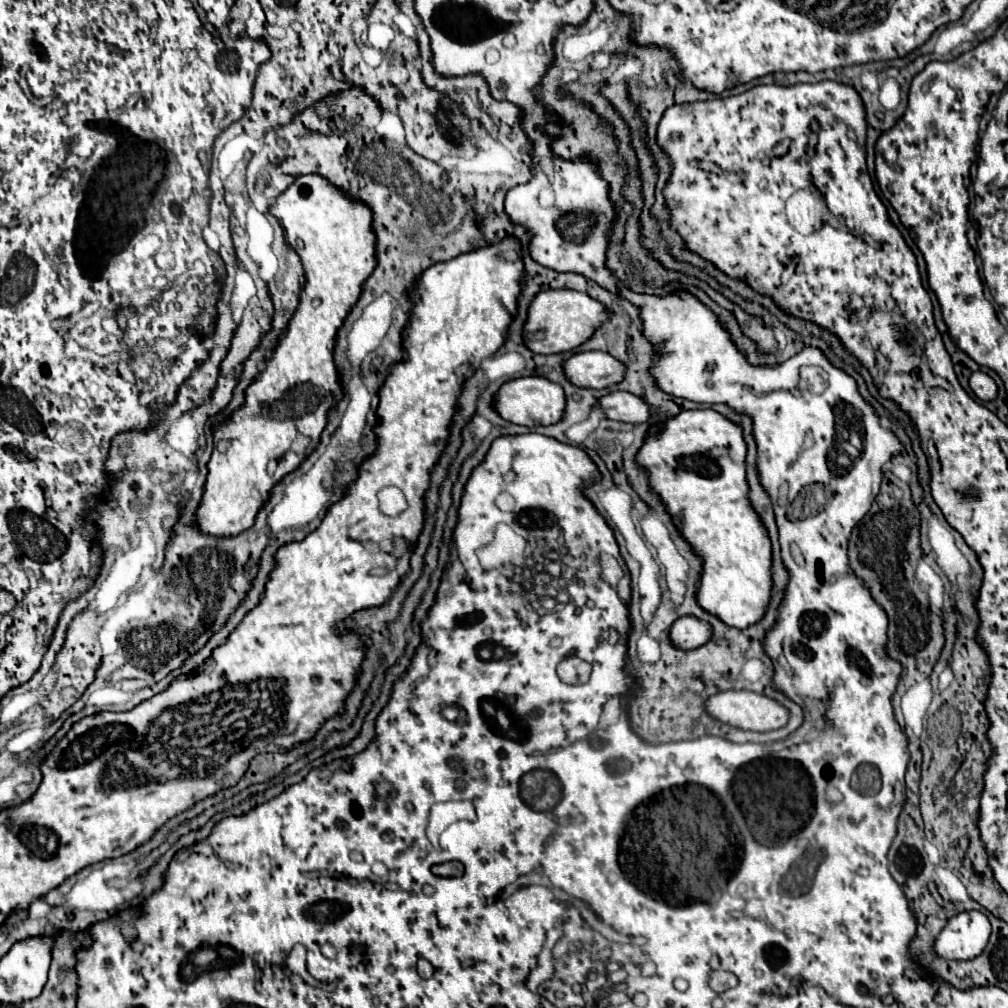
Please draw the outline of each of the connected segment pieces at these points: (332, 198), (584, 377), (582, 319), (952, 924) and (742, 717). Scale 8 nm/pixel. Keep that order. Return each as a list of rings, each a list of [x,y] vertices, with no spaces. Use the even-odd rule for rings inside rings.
[[[320,174],[300,176],[280,198],[276,198],[270,212],[284,226],[286,242],[300,254],[308,284],[304,286],[300,308],[296,310],[296,316],[292,316],[292,324],[288,324],[288,332],[280,338],[280,346],[266,362],[258,380],[246,390],[244,408],[234,412],[230,422],[220,424],[214,430],[214,452],[208,464],[210,474],[206,480],[206,494],[202,496],[202,504],[198,508],[200,530],[214,536],[236,536],[252,528],[260,508],[264,508],[270,500],[270,490],[286,474],[294,472],[320,444],[320,434],[328,424],[328,412],[344,398],[344,386],[340,384],[340,374],[334,362],[336,334],[356,306],[364,282],[372,276],[378,264],[370,206],[362,200],[350,198],[348,192],[340,190]],[[298,434],[310,440],[304,450],[296,448]]]
[[[582,352],[564,362],[564,372],[580,388],[608,388],[624,380],[626,368],[608,352]]]
[[[546,290],[530,304],[528,322],[524,326],[524,342],[536,354],[560,354],[588,342],[594,332],[610,320],[610,312],[602,302],[576,290]]]
[[[960,912],[938,934],[934,952],[944,960],[972,960],[986,948],[990,930],[990,922],[982,912]]]
[[[728,690],[708,698],[708,714],[736,728],[768,732],[786,726],[790,712],[778,700],[752,690]]]

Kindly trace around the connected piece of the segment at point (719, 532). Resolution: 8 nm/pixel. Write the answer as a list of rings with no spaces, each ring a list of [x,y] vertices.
[[[688,410],[676,418],[670,418],[662,428],[652,428],[642,450],[638,452],[638,462],[650,472],[650,486],[660,494],[666,504],[668,514],[682,530],[692,548],[704,558],[702,582],[696,594],[698,604],[720,616],[728,626],[748,628],[760,622],[768,610],[772,598],[772,544],[760,514],[754,510],[746,480],[746,442],[742,436],[742,426],[730,422],[720,412]]]

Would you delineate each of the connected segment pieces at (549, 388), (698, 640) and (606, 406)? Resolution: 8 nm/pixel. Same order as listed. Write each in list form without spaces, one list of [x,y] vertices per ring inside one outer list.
[[[530,376],[530,378],[516,378],[506,382],[500,392],[494,398],[494,406],[500,412],[500,416],[508,422],[514,424],[522,424],[528,428],[534,426],[548,426],[548,424],[556,424],[564,418],[564,408],[566,408],[566,396],[560,384],[550,382],[542,376]]]
[[[682,616],[672,624],[670,638],[678,648],[692,650],[712,640],[712,626],[696,616]]]
[[[612,392],[600,398],[600,410],[610,420],[632,422],[632,424],[648,422],[652,418],[652,406],[640,396],[634,396],[630,392]]]

